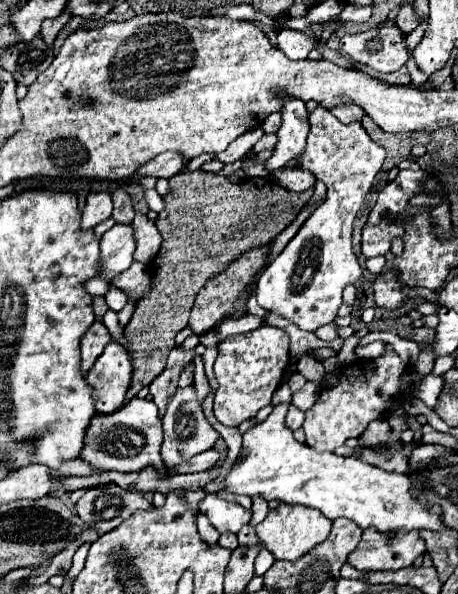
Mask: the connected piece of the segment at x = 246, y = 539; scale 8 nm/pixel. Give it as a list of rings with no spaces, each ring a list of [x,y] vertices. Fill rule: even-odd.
[[[250,523],[244,525],[244,529],[240,529],[238,541],[240,541],[240,545],[248,545],[248,547],[252,547],[252,545],[262,545],[260,539],[256,537],[256,533],[254,533],[254,525],[250,525]]]

